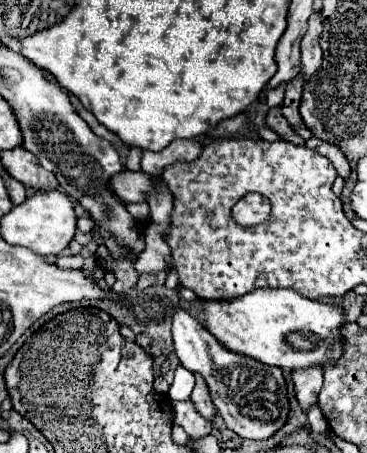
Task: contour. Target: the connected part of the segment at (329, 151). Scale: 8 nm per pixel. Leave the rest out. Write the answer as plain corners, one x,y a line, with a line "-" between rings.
312,137
312,139
306,141
306,147
308,147
308,149
314,149
316,153
320,153
320,155
324,155
324,157
328,157
328,159
332,161
336,173
338,173
342,179
346,179
346,177
350,175
348,159
344,157
344,153
342,153
336,145
330,145
330,143
326,143
326,141
320,141
320,139

